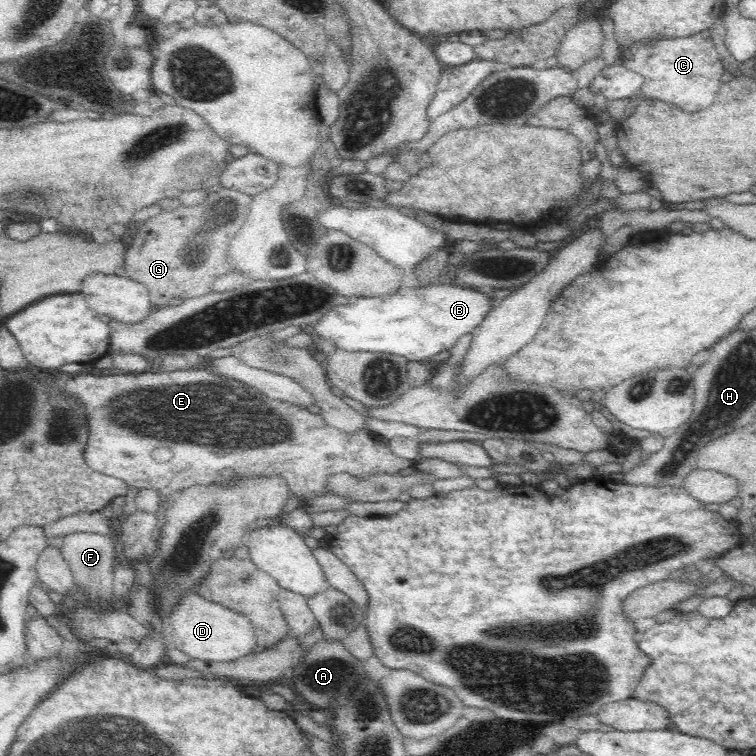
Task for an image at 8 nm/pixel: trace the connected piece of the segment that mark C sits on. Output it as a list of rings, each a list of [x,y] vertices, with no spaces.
[[[706,29],[687,37],[662,37],[651,43],[635,42],[620,49],[618,61],[644,77],[640,92],[646,99],[672,102],[686,112],[698,112],[714,102],[718,86],[723,83],[720,78],[725,69],[719,56],[712,34]]]

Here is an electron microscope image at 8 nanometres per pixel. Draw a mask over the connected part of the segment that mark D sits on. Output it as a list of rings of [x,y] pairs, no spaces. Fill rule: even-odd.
[[[188,592],[184,598],[180,598],[178,603],[169,612],[168,617],[170,617],[170,624],[173,628],[171,638],[168,640],[169,646],[179,648],[188,656],[198,660],[214,662],[233,661],[254,652],[257,646],[254,626],[250,623],[250,619],[242,614],[236,614],[236,612],[224,608],[224,606],[218,606],[215,602],[208,602],[206,598],[196,592]]]

